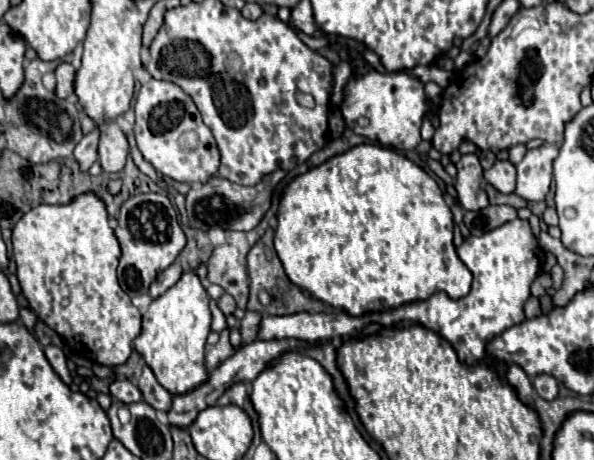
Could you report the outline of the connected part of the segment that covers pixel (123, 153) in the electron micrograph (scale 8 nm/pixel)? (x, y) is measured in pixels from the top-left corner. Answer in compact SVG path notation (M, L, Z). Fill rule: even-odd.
M108 122L102 128L98 144L98 160L104 172L120 172L126 164L128 140L116 122Z

